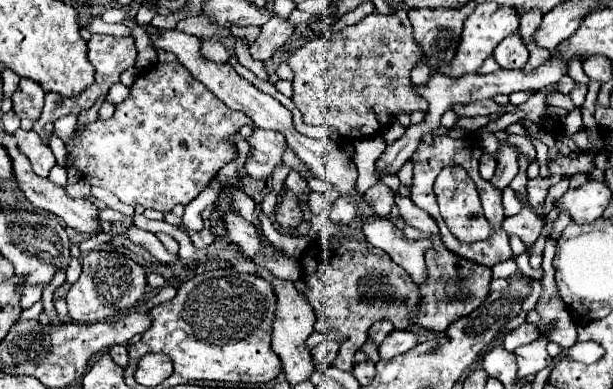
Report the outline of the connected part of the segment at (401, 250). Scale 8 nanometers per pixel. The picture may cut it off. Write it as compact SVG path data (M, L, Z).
M360 197L356 201L356 213L362 219L372 219L372 223L362 223L364 235L366 239L386 251L392 261L396 261L398 265L402 265L408 275L414 279L414 283L424 283L426 281L426 265L424 265L424 251L430 247L428 239L420 239L420 241L408 241L402 233L402 229L398 229L392 221L382 219L374 213L374 209L366 203L364 197Z

